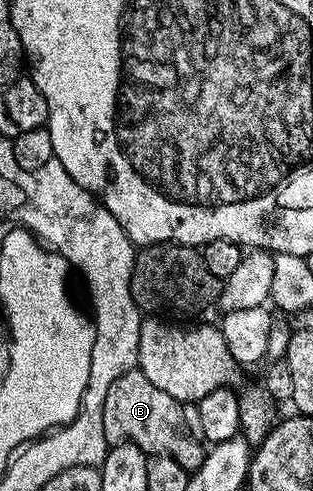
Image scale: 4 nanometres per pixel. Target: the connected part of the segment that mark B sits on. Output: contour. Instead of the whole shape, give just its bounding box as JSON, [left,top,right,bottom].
[103,368,203,467]

